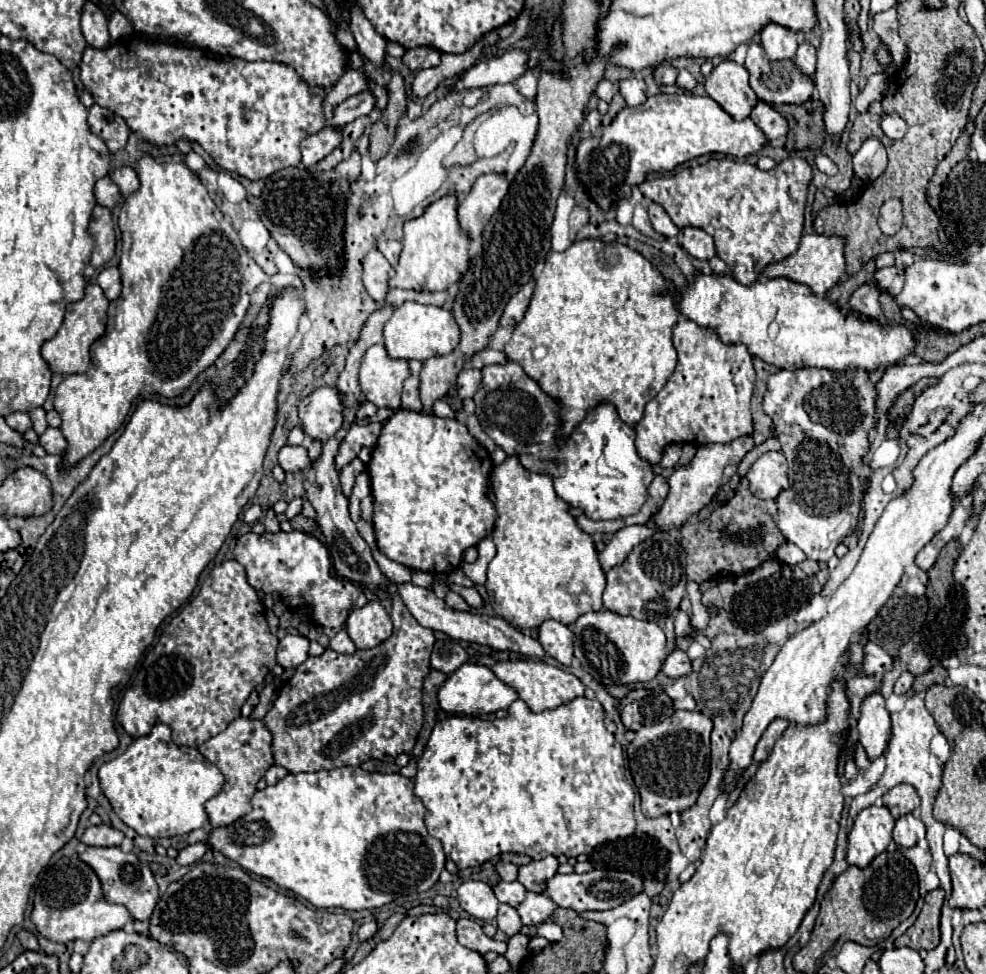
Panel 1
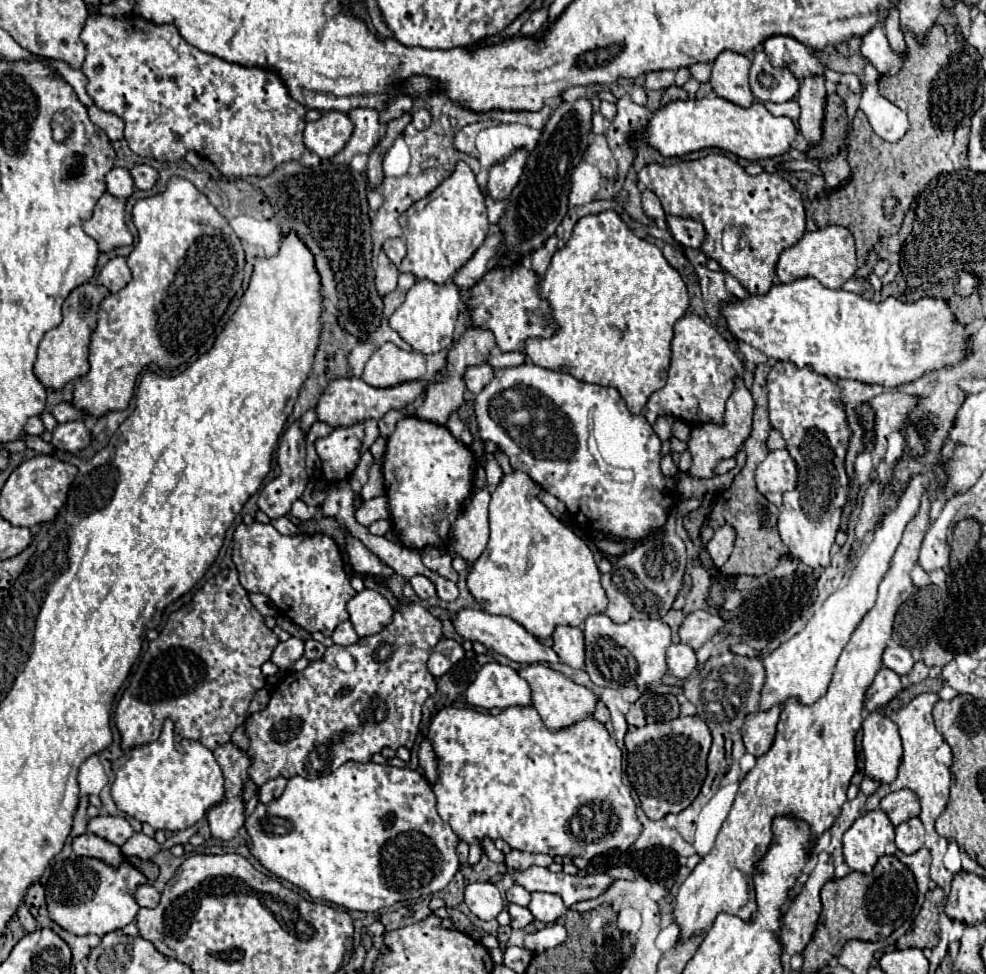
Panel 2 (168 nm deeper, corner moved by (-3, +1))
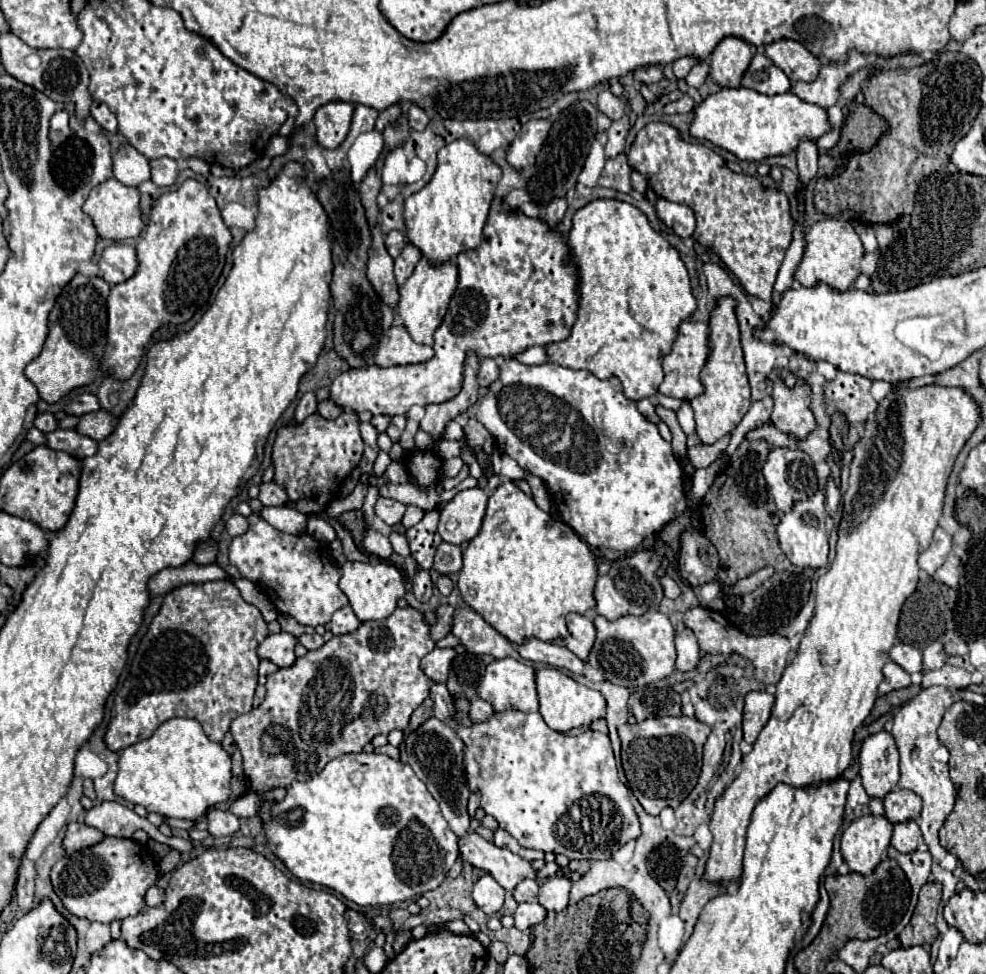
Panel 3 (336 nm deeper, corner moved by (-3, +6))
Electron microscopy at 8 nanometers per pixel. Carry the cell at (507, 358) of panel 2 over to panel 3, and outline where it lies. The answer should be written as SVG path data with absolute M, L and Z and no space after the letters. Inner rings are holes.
M541 346L527 348L525 352L517 354L515 358L517 358L519 362L523 362L523 364L543 364L543 362L547 362L547 360L549 360L549 358L547 358L547 352L545 352L545 348L541 348Z

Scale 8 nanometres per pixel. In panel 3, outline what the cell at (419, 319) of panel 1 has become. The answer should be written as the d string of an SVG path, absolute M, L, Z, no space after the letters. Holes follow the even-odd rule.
M427 258L419 260L413 274L399 288L401 300L397 306L397 310L403 318L403 326L409 330L409 334L415 342L433 346L433 332L439 328L439 324L445 316L445 310L447 310L449 300L455 292L455 286L457 286L457 266L453 262L431 264Z

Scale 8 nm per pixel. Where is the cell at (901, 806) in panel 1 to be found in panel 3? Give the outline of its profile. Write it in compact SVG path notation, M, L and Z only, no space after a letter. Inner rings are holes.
M893 790L883 800L885 816L891 824L915 820L921 814L921 798L911 790Z

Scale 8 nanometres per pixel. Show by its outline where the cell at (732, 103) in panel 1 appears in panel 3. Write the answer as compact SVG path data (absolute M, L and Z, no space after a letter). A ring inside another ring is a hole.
M723 38L711 54L711 78L723 88L739 88L741 76L751 62L751 46L741 38Z

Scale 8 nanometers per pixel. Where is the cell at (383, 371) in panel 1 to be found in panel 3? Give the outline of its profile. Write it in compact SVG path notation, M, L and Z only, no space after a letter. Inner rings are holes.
M391 326L383 340L379 342L379 350L375 354L377 366L399 366L399 364L417 364L433 358L433 348L425 344L413 342L405 326Z

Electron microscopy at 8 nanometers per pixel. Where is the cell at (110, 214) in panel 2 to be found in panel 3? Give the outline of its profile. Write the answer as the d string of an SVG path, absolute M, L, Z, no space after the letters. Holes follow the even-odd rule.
M109 178L107 182L101 182L91 190L87 200L83 202L83 212L89 214L97 226L97 232L101 238L137 238L143 230L143 218L141 218L141 194L137 188L123 186L119 180Z

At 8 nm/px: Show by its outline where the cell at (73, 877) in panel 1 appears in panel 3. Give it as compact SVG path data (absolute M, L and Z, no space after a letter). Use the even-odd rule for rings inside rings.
M105 836L99 844L61 858L51 870L51 882L65 908L91 922L123 920L139 914L145 906L145 892L159 880L157 860L153 852L131 838Z

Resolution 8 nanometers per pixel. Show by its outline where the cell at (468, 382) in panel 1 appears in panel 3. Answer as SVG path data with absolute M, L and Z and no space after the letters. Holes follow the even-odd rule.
M483 358L479 368L479 386L491 386L495 378L499 378L499 366L495 364L493 358Z

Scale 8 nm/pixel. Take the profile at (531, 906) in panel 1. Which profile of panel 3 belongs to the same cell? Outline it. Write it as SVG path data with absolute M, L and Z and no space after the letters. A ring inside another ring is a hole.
M553 876L545 880L539 888L539 904L549 912L561 912L569 904L571 880L565 876Z

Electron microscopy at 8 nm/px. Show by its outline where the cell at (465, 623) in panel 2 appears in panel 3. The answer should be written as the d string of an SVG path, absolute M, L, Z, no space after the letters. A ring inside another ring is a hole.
M531 638L527 644L517 646L521 658L531 660L535 664L547 664L553 668L565 668L573 674L583 674L585 672L585 662L579 660L569 648L553 644L553 642L543 642L537 638Z

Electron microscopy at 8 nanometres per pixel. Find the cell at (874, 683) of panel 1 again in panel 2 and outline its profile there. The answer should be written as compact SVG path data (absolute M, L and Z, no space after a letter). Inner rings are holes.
M881 669L871 687L865 693L865 709L871 711L871 701L873 701L873 709L883 707L885 703L889 703L897 693L901 691L901 679L897 673L893 673L891 669Z

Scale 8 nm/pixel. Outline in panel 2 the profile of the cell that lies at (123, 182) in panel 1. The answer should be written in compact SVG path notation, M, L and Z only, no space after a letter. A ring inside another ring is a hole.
M135 165L131 169L131 177L135 181L135 187L137 189L151 189L157 181L157 171L151 167L151 165Z

